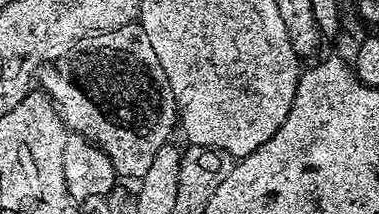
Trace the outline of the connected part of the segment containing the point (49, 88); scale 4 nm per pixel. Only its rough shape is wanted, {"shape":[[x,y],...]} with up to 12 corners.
{"shape":[[139,23],[78,39],[38,85],[144,177],[178,125]]}

